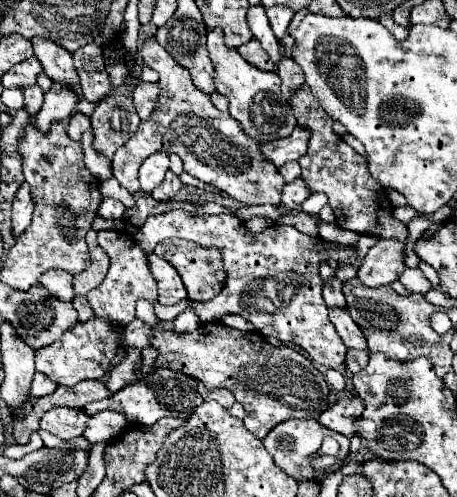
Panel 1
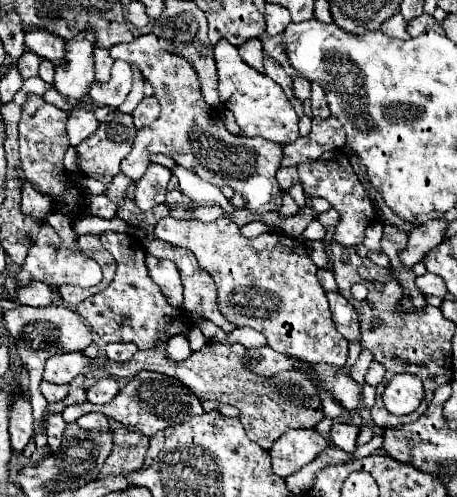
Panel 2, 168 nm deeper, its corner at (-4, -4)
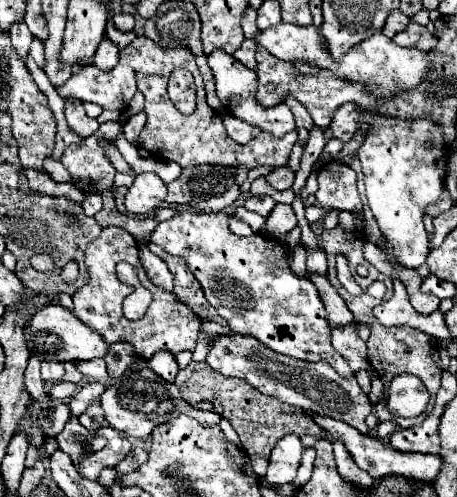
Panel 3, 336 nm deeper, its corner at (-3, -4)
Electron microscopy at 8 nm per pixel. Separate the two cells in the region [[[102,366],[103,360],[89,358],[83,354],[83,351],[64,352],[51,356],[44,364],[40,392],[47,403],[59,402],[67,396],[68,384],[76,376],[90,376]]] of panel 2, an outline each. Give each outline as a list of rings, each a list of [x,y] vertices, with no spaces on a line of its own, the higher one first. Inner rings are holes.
[[[83,351],[64,352],[45,361],[42,380],[52,384],[68,385],[76,376],[90,376],[102,366],[103,360],[89,358]]]
[[[42,380],[40,392],[45,400],[47,400],[47,403],[59,402],[67,396],[68,385],[52,384],[52,382]]]

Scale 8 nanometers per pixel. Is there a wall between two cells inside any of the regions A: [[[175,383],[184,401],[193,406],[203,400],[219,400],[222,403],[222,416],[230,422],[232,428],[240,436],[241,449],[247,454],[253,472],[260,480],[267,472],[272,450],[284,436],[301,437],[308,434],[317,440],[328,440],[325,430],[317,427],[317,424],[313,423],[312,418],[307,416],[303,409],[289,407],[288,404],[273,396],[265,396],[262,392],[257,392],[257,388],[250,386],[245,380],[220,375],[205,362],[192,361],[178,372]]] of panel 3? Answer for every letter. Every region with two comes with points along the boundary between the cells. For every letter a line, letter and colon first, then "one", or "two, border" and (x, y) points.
A: one

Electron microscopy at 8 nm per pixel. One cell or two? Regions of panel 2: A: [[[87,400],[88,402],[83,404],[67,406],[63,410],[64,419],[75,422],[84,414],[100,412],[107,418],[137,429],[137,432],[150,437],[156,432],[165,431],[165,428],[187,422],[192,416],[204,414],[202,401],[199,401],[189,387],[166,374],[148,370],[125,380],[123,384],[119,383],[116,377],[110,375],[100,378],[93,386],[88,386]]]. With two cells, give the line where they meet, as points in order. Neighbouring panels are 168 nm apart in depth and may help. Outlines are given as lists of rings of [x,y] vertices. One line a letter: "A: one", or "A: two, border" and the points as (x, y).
A: two, border (121, 384), (117, 393), (108, 402), (96, 404), (88, 401)

